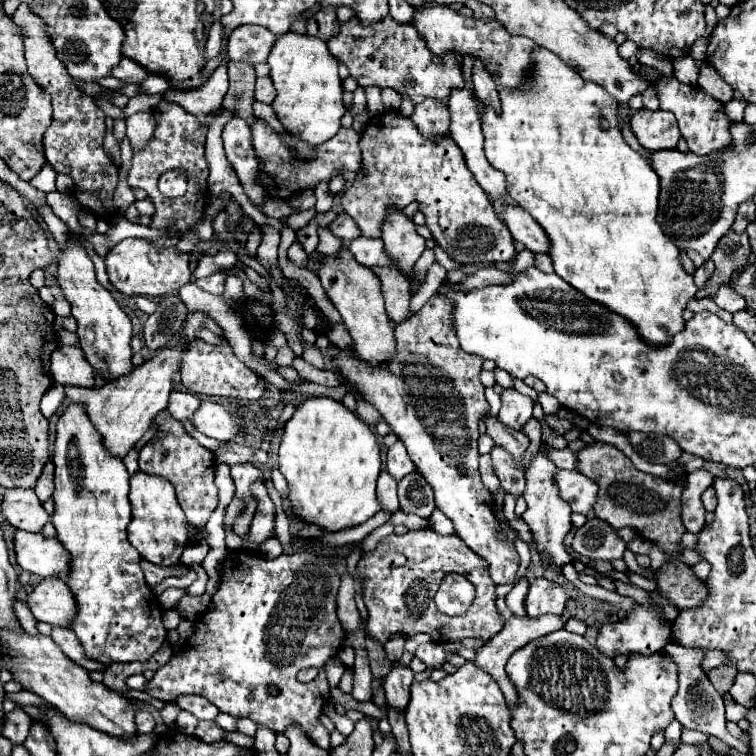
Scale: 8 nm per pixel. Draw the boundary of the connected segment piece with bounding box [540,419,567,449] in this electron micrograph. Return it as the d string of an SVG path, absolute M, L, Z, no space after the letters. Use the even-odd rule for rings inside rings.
M542 419L540 422L542 426L543 441L545 441L553 448L563 449L567 447L567 441L565 440L563 435L560 435L556 431L554 431L544 419Z

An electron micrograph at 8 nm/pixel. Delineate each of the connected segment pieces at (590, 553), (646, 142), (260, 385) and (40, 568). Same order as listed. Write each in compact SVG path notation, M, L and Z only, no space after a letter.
M589 516L587 524L581 526L573 538L573 550L583 558L615 560L623 558L625 542L619 538L617 530L605 524L597 516Z
M643 108L631 116L629 126L637 136L639 144L651 152L677 148L677 142L681 138L675 116L665 110L651 112Z
M223 338L221 344L207 344L203 340L193 340L189 348L185 348L185 356L181 356L181 382L187 390L195 394L207 396L227 396L239 400L259 400L267 390L267 382L249 370L245 364L237 360L229 342Z
M15 530L15 556L23 570L41 578L69 574L71 556L65 552L57 538L45 538L43 534Z

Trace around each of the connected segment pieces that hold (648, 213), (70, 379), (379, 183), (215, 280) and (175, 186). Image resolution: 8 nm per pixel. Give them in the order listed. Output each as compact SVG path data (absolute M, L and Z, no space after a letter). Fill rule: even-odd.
M539 48L537 52L533 52L533 72L525 82L525 88L519 90L501 90L501 114L497 116L495 110L491 106L485 106L485 118L483 118L483 136L485 136L485 154L487 160L493 168L501 170L505 174L507 180L507 192L509 196L521 206L525 208L533 220L543 228L543 232L549 238L549 256L553 260L553 268L555 274L559 274L565 282L569 282L575 290L579 290L581 294L585 294L585 298L609 308L611 312L623 316L627 322L631 322L637 328L637 334L647 340L647 344L655 344L655 346L665 346L669 344L669 340L673 340L673 336L681 330L685 330L685 320L683 320L683 310L687 308L689 300L695 296L695 286L693 286L693 278L683 270L681 266L681 250L663 234L661 226L657 224L657 196L659 196L659 176L653 172L653 168L649 166L649 162L637 154L635 150L631 150L627 146L627 142L621 136L621 130L617 128L617 100L613 100L613 96L607 94L605 88L601 88L595 82L587 82L583 80L573 68L569 68L561 58L557 58L553 52ZM607 118L611 128L607 132L603 132L599 128L599 120Z
M59 346L51 354L51 374L57 384L95 388L97 376L79 346Z
M385 112L383 116L371 118L367 128L361 134L361 172L357 172L355 182L343 192L341 206L353 216L359 224L363 236L379 238L381 224L389 210L403 210L411 202L419 202L419 210L425 214L425 224L433 234L433 240L449 254L457 264L475 264L475 262L509 262L515 258L513 238L505 224L501 224L499 216L493 212L493 206L487 194L481 190L473 174L467 170L465 160L457 144L451 136L443 138L439 144L433 144L425 138L411 122L411 118L403 118L399 112Z
M215 272L215 274L211 274L211 276L207 276L207 278L201 278L201 280L197 280L195 284L199 286L199 288L203 288L203 290L207 290L207 292L211 292L211 294L223 294L223 290L225 290L225 274L221 274L221 272Z
M173 170L173 172L165 172L159 178L159 190L169 196L169 198L177 198L183 196L187 190L187 180L185 180L185 172L181 170Z

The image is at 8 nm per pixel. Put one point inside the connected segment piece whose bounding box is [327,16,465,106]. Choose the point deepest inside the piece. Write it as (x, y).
(390, 55)

